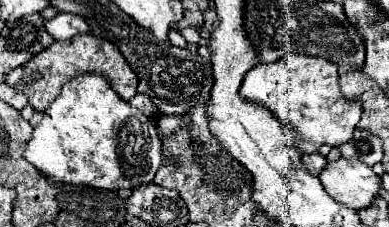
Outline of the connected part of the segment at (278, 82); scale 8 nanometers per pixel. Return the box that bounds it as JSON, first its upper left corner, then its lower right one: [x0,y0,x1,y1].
[239,53,361,153]

